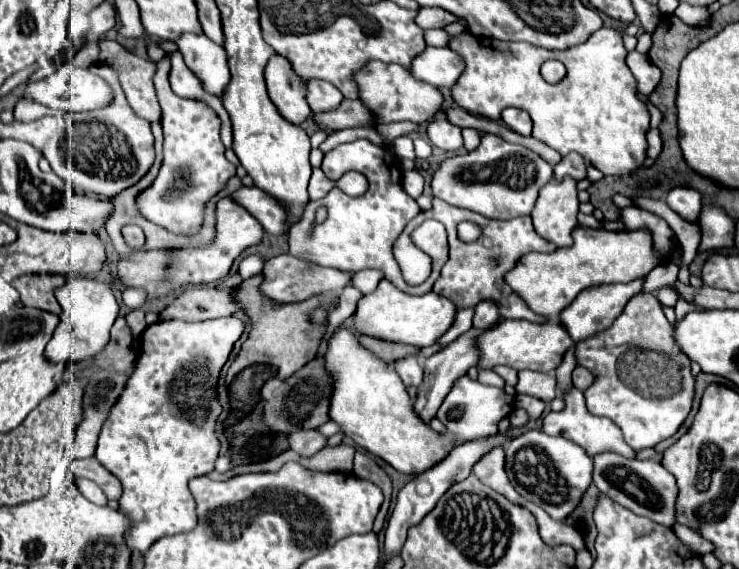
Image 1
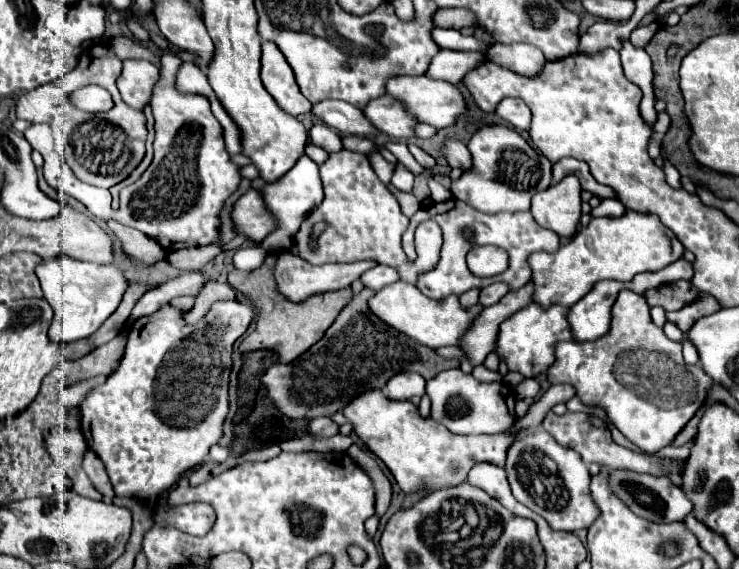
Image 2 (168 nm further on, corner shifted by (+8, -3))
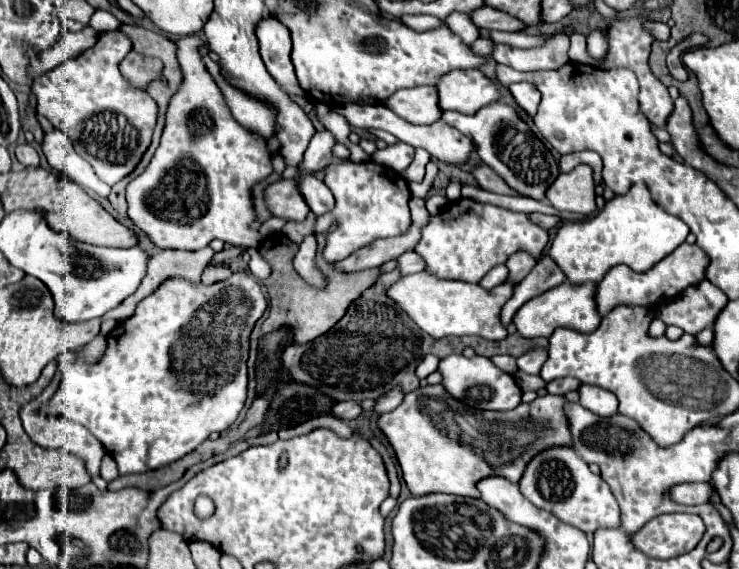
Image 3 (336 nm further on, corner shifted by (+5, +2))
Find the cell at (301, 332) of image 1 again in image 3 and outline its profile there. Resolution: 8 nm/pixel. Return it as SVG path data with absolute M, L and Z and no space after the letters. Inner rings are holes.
M274 234L264 238L264 242L258 248L260 256L270 264L272 274L262 280L262 284L268 290L270 296L270 314L262 324L262 334L274 332L282 326L290 328L294 334L294 344L308 344L314 338L322 336L326 330L330 330L346 312L346 308L350 306L350 302L354 302L354 298L358 298L362 294L362 290L370 288L380 270L362 270L358 274L338 274L336 270L328 270L326 274L326 286L316 288L312 284L308 284L292 266L292 260L298 252L298 244L294 244L288 236L284 234Z

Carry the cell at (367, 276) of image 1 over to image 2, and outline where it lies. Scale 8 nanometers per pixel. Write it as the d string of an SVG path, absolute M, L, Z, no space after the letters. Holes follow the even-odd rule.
M377 265L369 271L365 271L361 275L361 281L365 283L365 287L371 287L375 291L383 289L385 285L391 285L395 281L399 281L399 273L393 269L393 267L387 267L387 265Z

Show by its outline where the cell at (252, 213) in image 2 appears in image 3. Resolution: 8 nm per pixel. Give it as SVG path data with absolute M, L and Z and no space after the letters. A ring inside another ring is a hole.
M278 180L270 184L264 190L264 202L272 216L284 218L284 220L296 220L302 222L310 210L306 210L306 204L302 202L302 196L298 194L296 180Z

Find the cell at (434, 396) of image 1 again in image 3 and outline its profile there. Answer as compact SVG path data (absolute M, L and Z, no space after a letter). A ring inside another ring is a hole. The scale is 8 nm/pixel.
M542 256L536 262L536 266L532 268L532 272L514 286L510 300L500 310L500 322L504 326L508 326L512 322L512 316L518 312L518 308L522 304L526 304L530 298L540 296L546 290L562 284L564 280L566 278L562 278L562 272L558 272L558 266L554 266L554 262L550 262L548 256Z

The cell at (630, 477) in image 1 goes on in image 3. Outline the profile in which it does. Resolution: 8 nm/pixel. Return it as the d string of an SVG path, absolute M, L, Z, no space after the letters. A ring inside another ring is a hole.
M676 484L668 490L668 498L686 506L704 504L710 498L710 486L708 484Z

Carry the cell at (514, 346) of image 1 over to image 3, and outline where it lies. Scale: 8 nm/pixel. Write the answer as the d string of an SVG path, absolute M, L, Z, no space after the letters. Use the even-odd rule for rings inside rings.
M564 282L544 292L542 296L536 296L530 302L526 302L516 312L514 326L522 338L550 338L550 334L556 328L570 328L570 330L588 334L594 328L598 328L600 320L602 318L594 314L594 286L578 286L578 290L574 290L574 286L566 286Z

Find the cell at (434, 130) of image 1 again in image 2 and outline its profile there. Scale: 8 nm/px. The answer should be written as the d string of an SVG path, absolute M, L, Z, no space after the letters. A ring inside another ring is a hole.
M447 139L445 141L445 157L447 157L451 167L457 167L461 171L469 171L473 167L473 159L471 159L471 153L469 153L467 145L463 145L457 139Z

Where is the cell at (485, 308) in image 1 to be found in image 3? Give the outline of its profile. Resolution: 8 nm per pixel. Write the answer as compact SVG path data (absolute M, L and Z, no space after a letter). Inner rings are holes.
M514 254L514 258L508 258L508 262L506 262L506 266L508 266L506 282L510 282L510 284L522 282L534 264L536 262L528 254Z

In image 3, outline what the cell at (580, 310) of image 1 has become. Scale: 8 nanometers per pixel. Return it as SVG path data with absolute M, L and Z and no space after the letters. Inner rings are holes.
M680 244L672 254L668 254L664 260L660 260L654 268L646 270L646 274L634 274L634 270L626 268L626 266L614 266L614 270L610 270L606 274L606 278L596 286L596 310L600 316L606 316L614 306L628 302L628 306L654 306L656 302L664 302L674 298L678 292L682 292L686 286L692 286L694 282L704 280L704 270L708 266L708 256L704 250L700 250L696 244Z

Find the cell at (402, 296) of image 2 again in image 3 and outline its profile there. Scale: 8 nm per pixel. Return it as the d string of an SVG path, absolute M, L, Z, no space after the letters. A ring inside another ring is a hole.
M426 272L404 276L386 292L386 296L394 300L432 338L480 336L492 342L500 342L506 338L504 326L498 324L498 310L502 308L506 298L510 298L510 294L512 286L508 282L492 290L482 290L482 286L478 284L442 282Z

